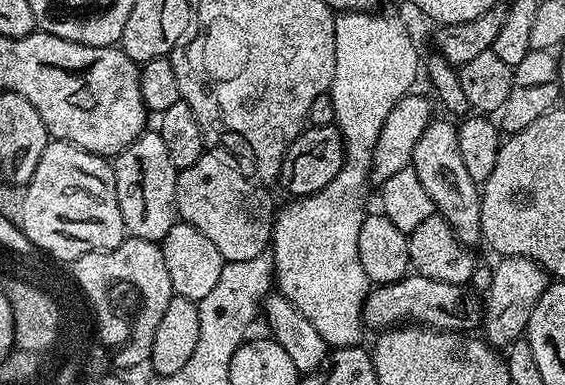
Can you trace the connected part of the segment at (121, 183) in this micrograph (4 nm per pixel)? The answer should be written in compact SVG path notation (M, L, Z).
M145 130L131 145L114 157L117 202L121 206L123 227L136 240L161 242L177 222L175 177L177 170L169 162L165 142L158 131Z

